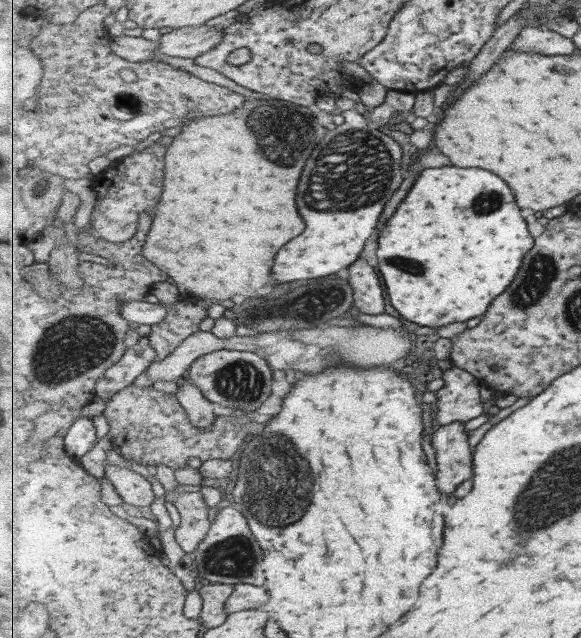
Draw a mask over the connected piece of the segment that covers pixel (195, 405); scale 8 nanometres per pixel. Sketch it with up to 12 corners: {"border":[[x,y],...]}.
{"border":[[190,379],[178,398],[192,425],[210,429],[218,420],[216,403]]}

